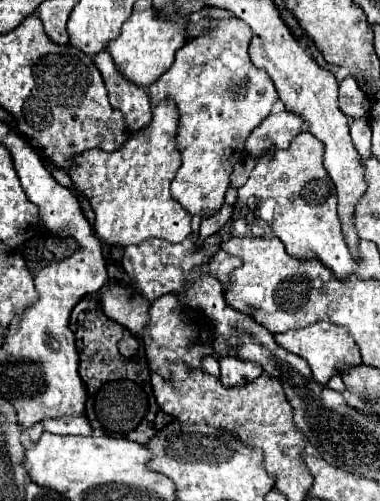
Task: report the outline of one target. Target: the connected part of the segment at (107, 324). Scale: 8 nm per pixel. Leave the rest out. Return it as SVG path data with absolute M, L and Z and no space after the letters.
M85 296L71 312L71 330L77 340L79 350L79 376L87 388L85 416L91 428L101 428L107 436L129 438L133 442L145 444L159 428L169 424L169 418L153 396L149 396L149 366L145 352L139 350L137 356L121 356L117 344L125 334L125 328L109 320L95 296Z

